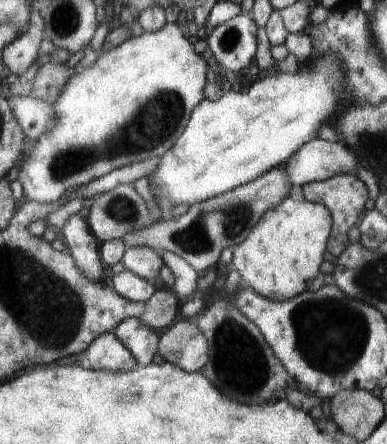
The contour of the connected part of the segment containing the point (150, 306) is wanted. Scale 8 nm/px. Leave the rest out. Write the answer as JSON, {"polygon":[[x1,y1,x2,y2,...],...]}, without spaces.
{"polygon":[[169,288,156,289,146,301,144,312,139,320,154,330,168,328,179,313,181,302]]}

